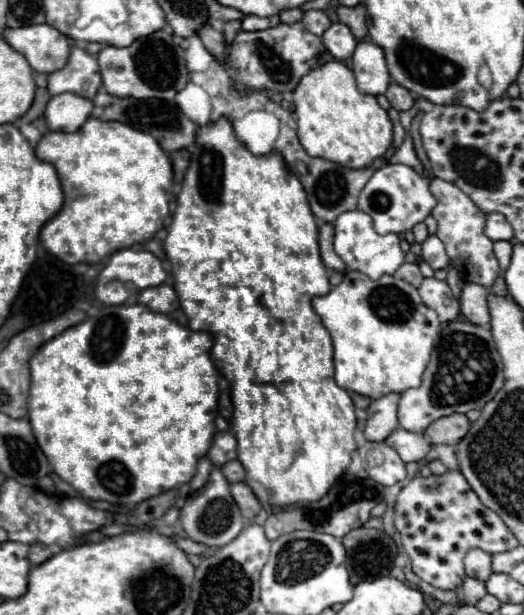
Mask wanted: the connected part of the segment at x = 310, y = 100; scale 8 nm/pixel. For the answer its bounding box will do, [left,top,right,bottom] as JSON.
[294,60,392,168]

